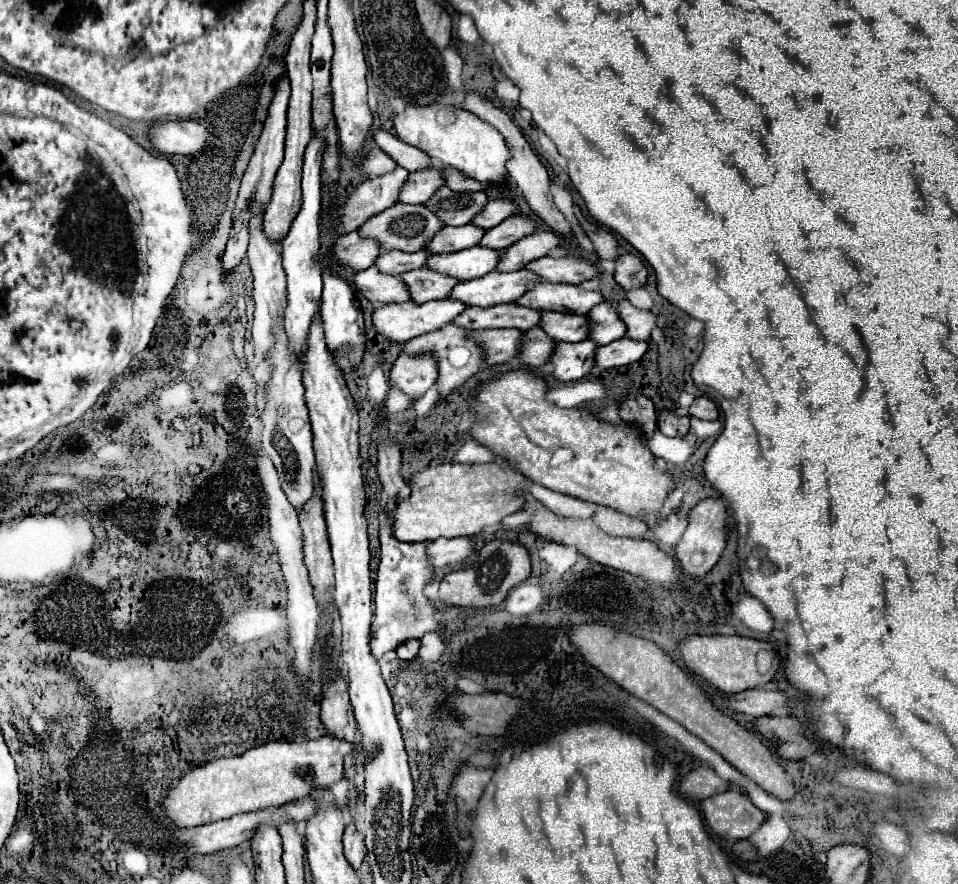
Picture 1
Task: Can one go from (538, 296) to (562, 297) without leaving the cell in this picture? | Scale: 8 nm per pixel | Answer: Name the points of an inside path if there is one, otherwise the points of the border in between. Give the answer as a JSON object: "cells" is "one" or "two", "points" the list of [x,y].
{"cells":"one","points":[[550,296]]}

